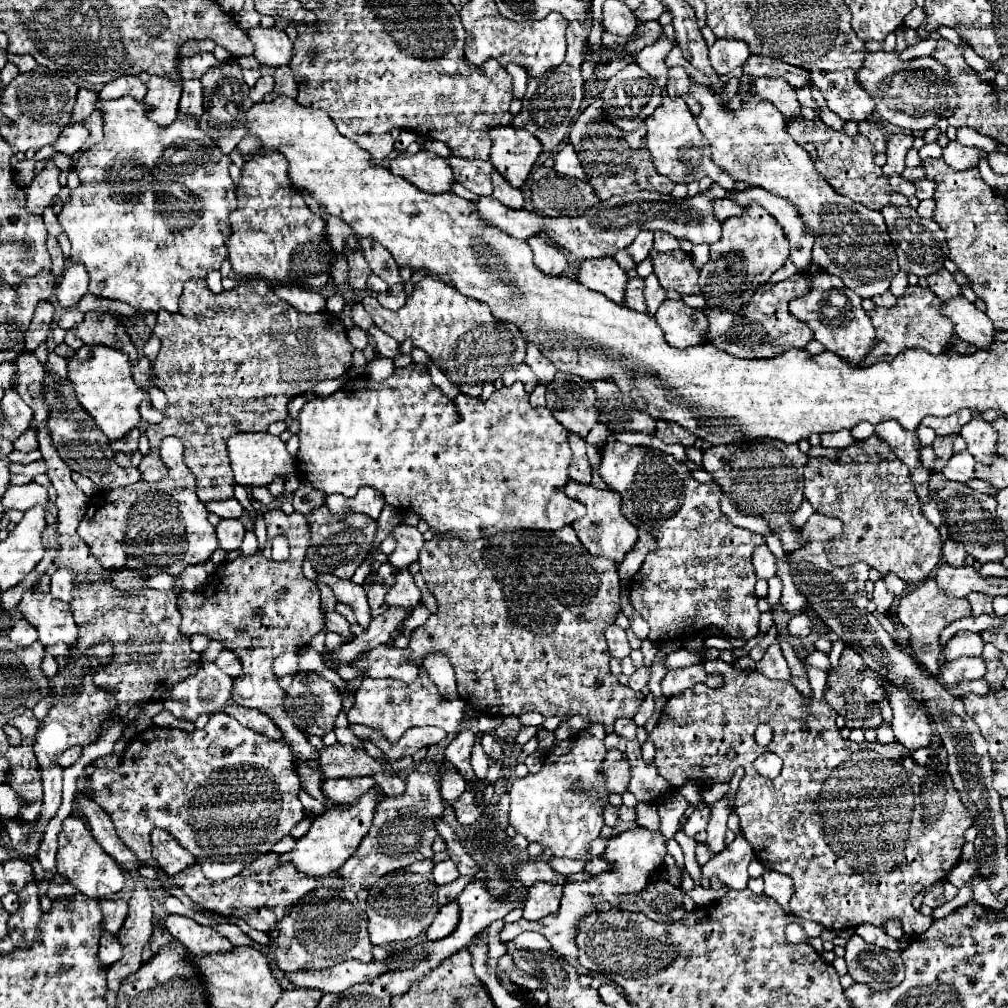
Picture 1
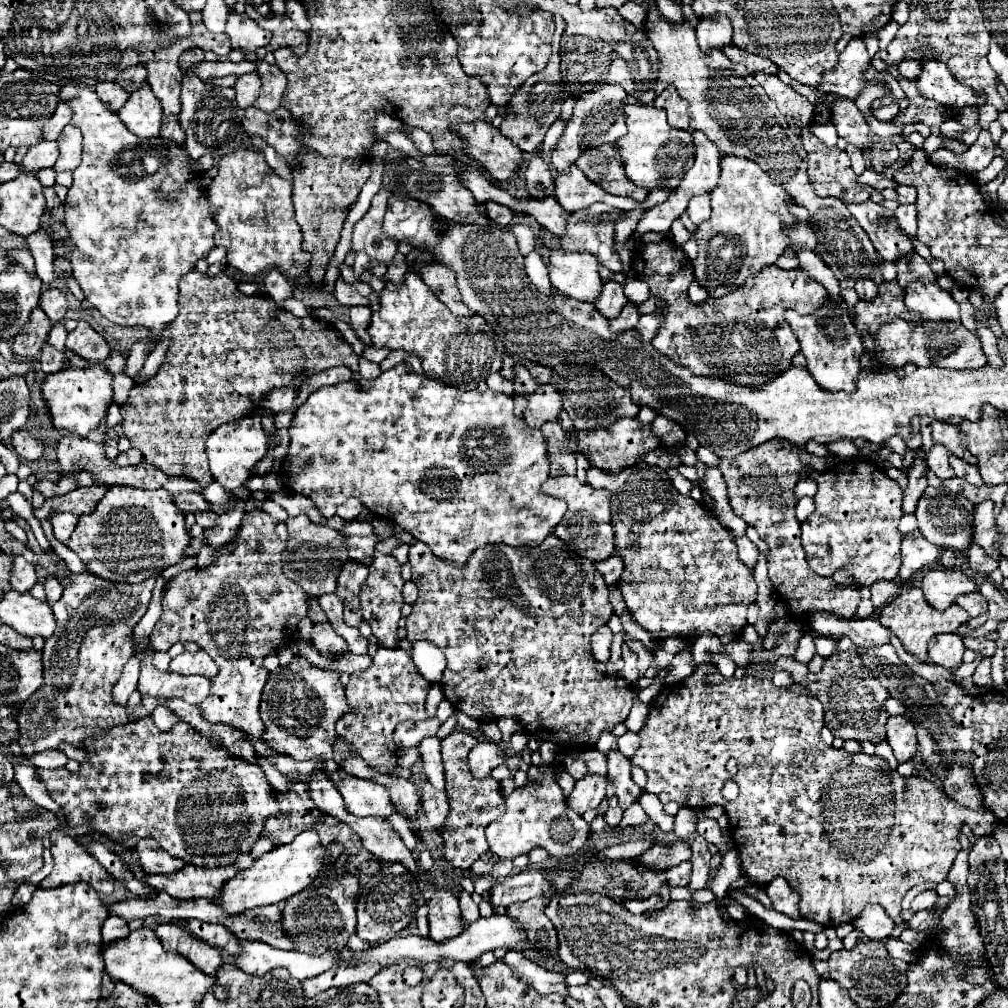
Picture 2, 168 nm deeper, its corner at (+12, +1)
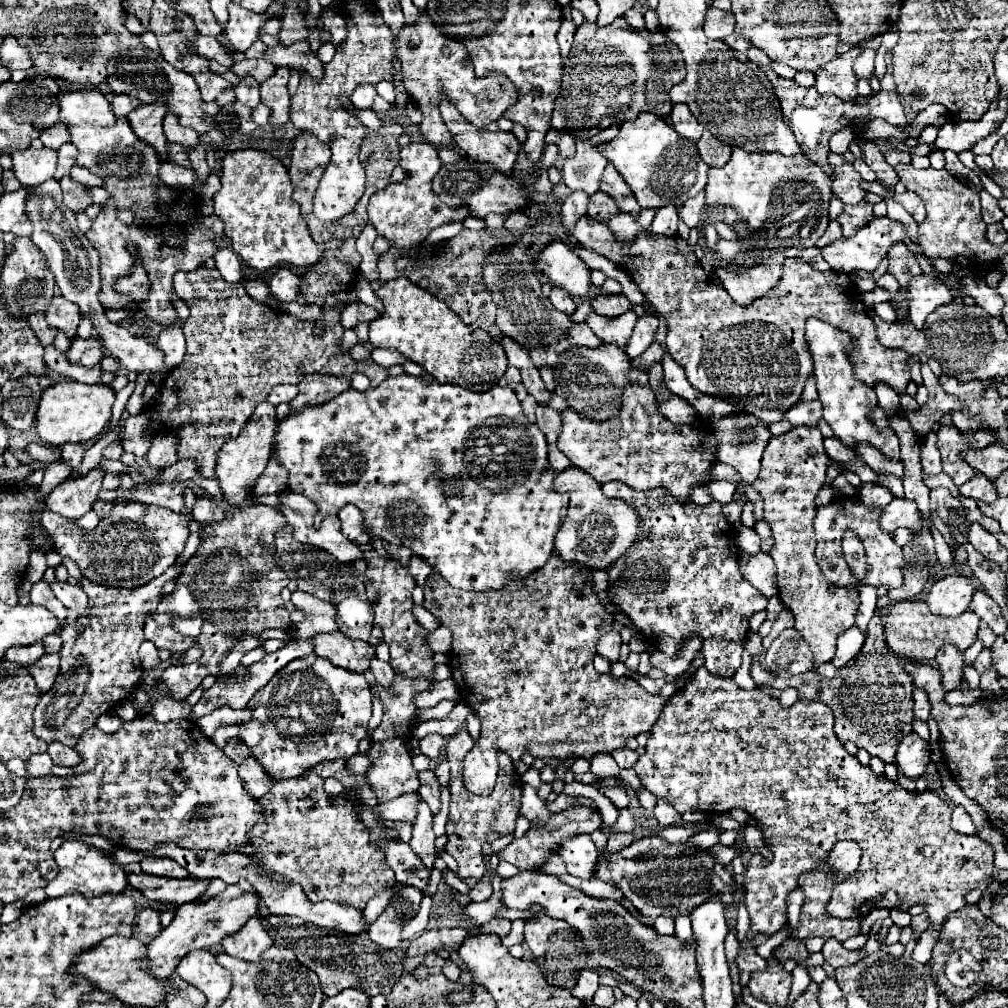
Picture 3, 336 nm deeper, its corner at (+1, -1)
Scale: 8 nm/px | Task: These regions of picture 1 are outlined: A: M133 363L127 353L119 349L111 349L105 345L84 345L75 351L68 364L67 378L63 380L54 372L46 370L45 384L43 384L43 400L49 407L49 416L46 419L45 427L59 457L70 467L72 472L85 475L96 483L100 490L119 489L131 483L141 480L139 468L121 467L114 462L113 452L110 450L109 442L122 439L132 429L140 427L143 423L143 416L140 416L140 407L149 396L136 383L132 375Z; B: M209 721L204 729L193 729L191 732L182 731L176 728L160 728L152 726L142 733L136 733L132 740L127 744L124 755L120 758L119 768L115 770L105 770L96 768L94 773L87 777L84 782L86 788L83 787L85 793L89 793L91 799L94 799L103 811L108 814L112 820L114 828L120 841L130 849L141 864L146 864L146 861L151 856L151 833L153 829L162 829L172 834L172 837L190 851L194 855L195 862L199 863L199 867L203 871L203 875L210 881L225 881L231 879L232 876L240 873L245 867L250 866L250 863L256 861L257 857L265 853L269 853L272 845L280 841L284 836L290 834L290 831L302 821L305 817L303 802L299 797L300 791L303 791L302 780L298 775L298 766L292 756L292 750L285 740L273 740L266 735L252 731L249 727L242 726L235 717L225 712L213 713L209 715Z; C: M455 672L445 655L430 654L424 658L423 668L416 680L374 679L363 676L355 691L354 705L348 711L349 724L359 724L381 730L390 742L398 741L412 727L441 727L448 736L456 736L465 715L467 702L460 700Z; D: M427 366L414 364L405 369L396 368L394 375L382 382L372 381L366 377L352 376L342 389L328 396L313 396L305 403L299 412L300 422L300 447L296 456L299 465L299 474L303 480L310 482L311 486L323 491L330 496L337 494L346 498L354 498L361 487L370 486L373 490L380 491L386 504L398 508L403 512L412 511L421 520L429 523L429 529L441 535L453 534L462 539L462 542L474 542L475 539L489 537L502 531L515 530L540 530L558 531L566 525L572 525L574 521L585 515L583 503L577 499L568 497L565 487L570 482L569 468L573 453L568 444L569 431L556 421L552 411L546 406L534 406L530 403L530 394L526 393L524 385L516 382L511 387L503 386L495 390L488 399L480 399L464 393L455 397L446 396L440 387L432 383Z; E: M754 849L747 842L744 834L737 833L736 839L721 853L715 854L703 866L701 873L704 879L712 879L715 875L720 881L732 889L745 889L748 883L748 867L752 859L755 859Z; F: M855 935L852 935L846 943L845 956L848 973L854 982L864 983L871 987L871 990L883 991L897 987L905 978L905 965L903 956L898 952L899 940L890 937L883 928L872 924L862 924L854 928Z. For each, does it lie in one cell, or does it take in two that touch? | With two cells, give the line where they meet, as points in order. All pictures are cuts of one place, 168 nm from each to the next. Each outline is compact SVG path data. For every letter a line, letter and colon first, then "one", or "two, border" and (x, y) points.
A: two, border (67, 378), (73, 386), (77, 402), (90, 415), (95, 425), (109, 441)
B: one
C: two, border (424, 668), (427, 676), (446, 699), (458, 698)
D: one
E: one
F: two, border (856, 934), (859, 934), (874, 945), (884, 946), (897, 952)

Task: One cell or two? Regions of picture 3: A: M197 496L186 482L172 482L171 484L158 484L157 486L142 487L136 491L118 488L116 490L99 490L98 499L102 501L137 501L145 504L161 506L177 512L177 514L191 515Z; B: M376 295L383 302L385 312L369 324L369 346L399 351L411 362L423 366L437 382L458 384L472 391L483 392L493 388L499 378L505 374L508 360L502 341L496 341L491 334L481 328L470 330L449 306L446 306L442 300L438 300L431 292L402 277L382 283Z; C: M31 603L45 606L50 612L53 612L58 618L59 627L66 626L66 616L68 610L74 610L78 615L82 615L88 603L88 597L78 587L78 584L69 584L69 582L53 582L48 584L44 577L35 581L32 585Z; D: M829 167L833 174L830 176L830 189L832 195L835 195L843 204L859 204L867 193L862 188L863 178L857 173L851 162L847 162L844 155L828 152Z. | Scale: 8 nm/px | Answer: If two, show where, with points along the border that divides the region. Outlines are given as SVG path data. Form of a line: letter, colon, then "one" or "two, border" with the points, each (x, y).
A: one
B: one
C: two, border (50, 585), (53, 595), (68, 609)
D: one

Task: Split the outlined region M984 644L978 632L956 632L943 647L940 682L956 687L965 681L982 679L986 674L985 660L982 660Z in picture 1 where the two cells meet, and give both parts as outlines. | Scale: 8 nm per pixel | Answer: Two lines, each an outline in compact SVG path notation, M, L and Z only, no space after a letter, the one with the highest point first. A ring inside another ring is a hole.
M960 630L943 647L943 661L954 661L960 657L981 657L984 644L980 633Z
M960 657L954 661L942 661L940 682L956 687L965 681L982 679L986 674L985 660L981 657Z

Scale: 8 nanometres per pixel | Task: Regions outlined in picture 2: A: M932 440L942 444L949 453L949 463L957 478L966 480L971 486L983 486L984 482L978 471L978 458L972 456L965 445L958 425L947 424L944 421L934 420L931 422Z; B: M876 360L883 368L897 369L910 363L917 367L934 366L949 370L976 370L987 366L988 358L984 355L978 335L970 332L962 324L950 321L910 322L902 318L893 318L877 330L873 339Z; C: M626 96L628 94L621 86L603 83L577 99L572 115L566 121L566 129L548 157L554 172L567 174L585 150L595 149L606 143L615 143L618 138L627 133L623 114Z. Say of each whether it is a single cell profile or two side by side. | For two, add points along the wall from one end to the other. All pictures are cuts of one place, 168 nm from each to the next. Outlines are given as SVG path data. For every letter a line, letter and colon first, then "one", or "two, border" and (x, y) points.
A: two, border (949, 455), (952, 454), (967, 463), (976, 465)
B: one
C: one

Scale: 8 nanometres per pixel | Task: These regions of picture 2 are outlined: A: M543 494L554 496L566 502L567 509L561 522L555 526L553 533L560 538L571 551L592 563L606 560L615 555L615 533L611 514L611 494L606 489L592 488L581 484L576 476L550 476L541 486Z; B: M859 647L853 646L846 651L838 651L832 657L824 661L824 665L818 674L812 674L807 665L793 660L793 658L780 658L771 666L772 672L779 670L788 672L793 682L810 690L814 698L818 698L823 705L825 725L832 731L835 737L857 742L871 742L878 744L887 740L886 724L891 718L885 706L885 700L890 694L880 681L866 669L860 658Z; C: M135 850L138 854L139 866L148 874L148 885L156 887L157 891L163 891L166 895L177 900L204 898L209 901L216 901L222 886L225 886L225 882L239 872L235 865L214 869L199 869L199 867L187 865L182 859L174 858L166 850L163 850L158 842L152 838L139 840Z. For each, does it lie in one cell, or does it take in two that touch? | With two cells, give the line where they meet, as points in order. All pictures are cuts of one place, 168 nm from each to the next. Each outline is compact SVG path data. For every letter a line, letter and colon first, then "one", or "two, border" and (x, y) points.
A: one
B: one
C: two, border (186, 864), (171, 873), (148, 875)

